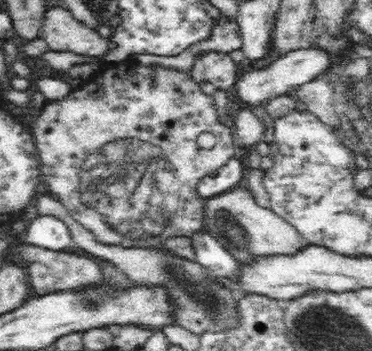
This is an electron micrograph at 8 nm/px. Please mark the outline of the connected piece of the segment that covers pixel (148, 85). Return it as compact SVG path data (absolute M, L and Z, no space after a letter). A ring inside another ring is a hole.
M128 56L118 62L106 61L101 72L102 75L95 82L90 82L90 79L82 80L66 98L46 100L42 108L35 113L31 134L38 149L40 171L46 185L46 192L60 201L60 204L65 205L74 219L94 233L96 240L107 245L118 245L124 248L157 248L164 239L187 236L188 233L196 231L198 227L205 224L205 213L203 212L204 198L195 196L195 186L204 176L214 176L218 168L224 166L228 159L234 156L234 152L239 152L239 146L234 145L233 129L220 122L220 116L216 111L218 110L216 99L202 92L201 83L191 77L190 70L168 68L160 63L144 65ZM204 132L210 132L215 136L215 145L210 149L198 145L198 136Z

